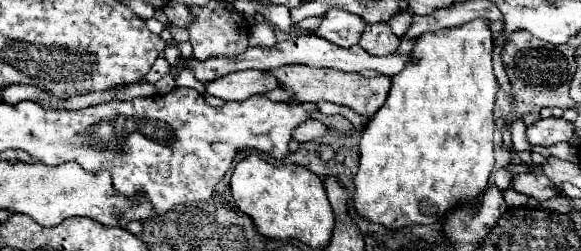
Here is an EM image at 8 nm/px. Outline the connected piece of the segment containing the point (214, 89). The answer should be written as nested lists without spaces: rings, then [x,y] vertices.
[[[245,69],[233,75],[219,77],[211,83],[205,83],[205,89],[213,97],[221,97],[223,101],[243,101],[255,93],[267,93],[279,87],[279,81],[269,71]]]

